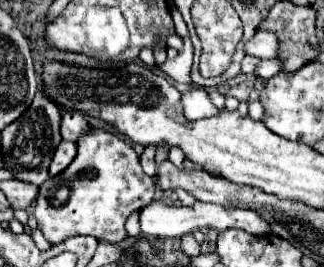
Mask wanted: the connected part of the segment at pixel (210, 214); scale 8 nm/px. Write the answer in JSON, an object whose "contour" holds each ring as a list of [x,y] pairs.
{"contour":[[[152,200],[148,206],[144,206],[140,210],[140,240],[146,240],[150,236],[154,238],[180,238],[186,232],[192,230],[204,230],[208,226],[214,226],[218,230],[226,230],[226,228],[242,228],[254,236],[264,236],[270,234],[270,226],[268,222],[262,222],[262,218],[252,212],[252,210],[240,210],[240,208],[224,208],[224,206],[216,206],[216,204],[204,204],[204,202],[196,202],[194,206],[174,206],[168,204],[164,200]]]}

